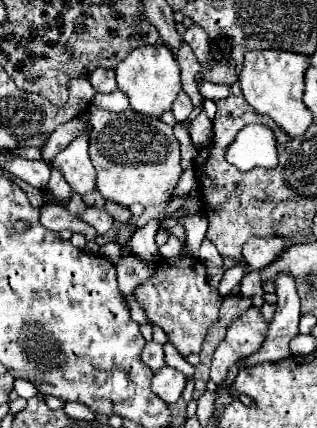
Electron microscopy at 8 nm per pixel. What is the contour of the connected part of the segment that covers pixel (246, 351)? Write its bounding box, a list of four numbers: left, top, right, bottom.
[210,306,268,386]

